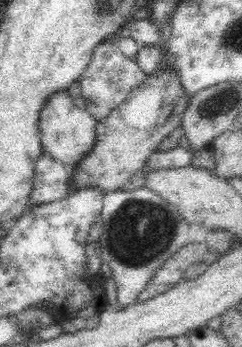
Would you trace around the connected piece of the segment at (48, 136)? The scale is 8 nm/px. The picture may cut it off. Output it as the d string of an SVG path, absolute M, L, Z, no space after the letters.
M56 91L44 105L39 113L39 131L41 146L44 152L49 153L54 159L66 164L68 168L78 163L94 145L95 128L97 120L86 110L79 109L66 91Z

